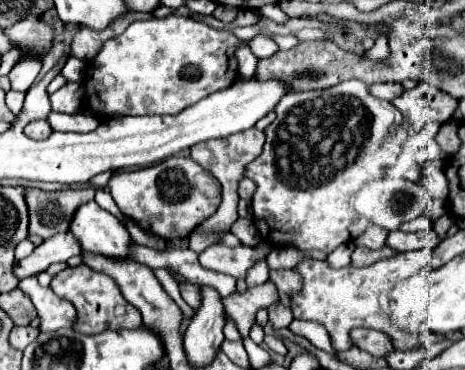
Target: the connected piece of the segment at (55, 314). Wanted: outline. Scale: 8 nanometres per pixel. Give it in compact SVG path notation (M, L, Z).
M27 277L27 279L21 279L19 289L27 291L27 295L31 297L41 319L41 331L51 333L51 331L75 325L77 321L75 307L71 305L71 301L55 295L51 287L41 287L35 277Z

